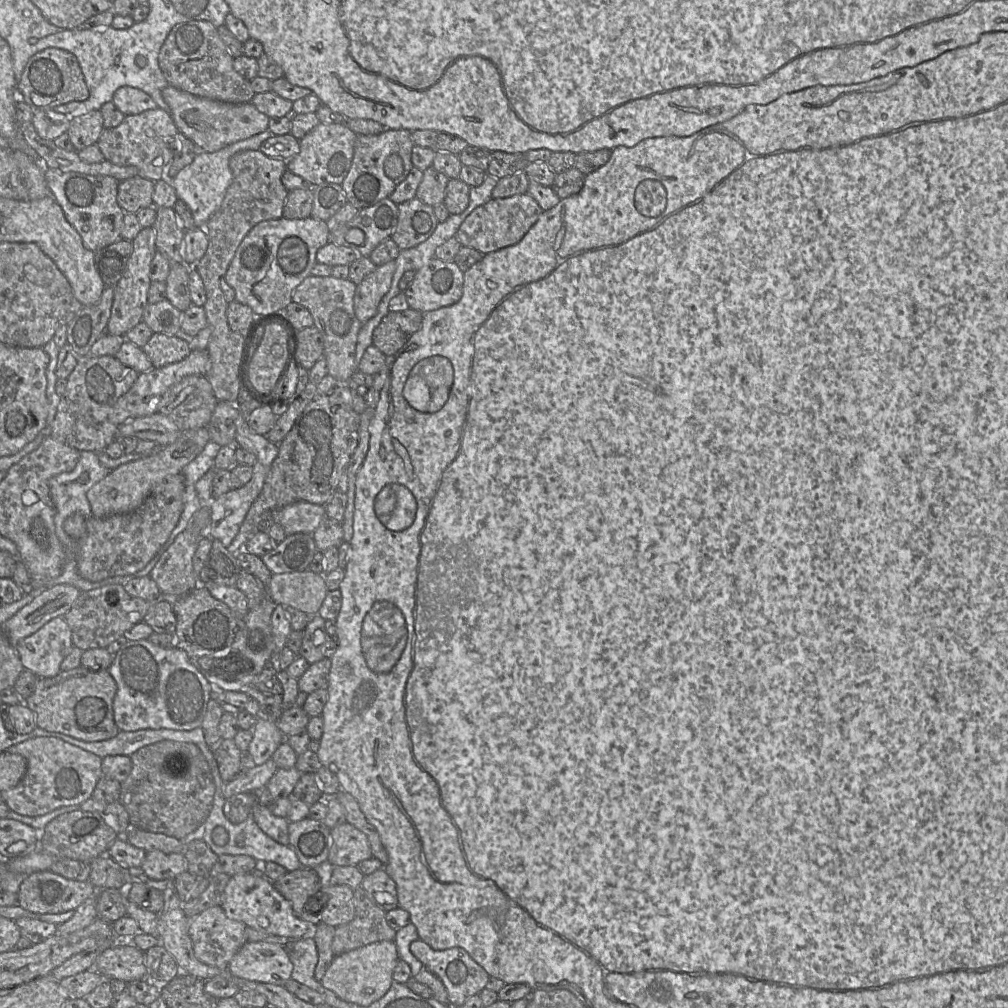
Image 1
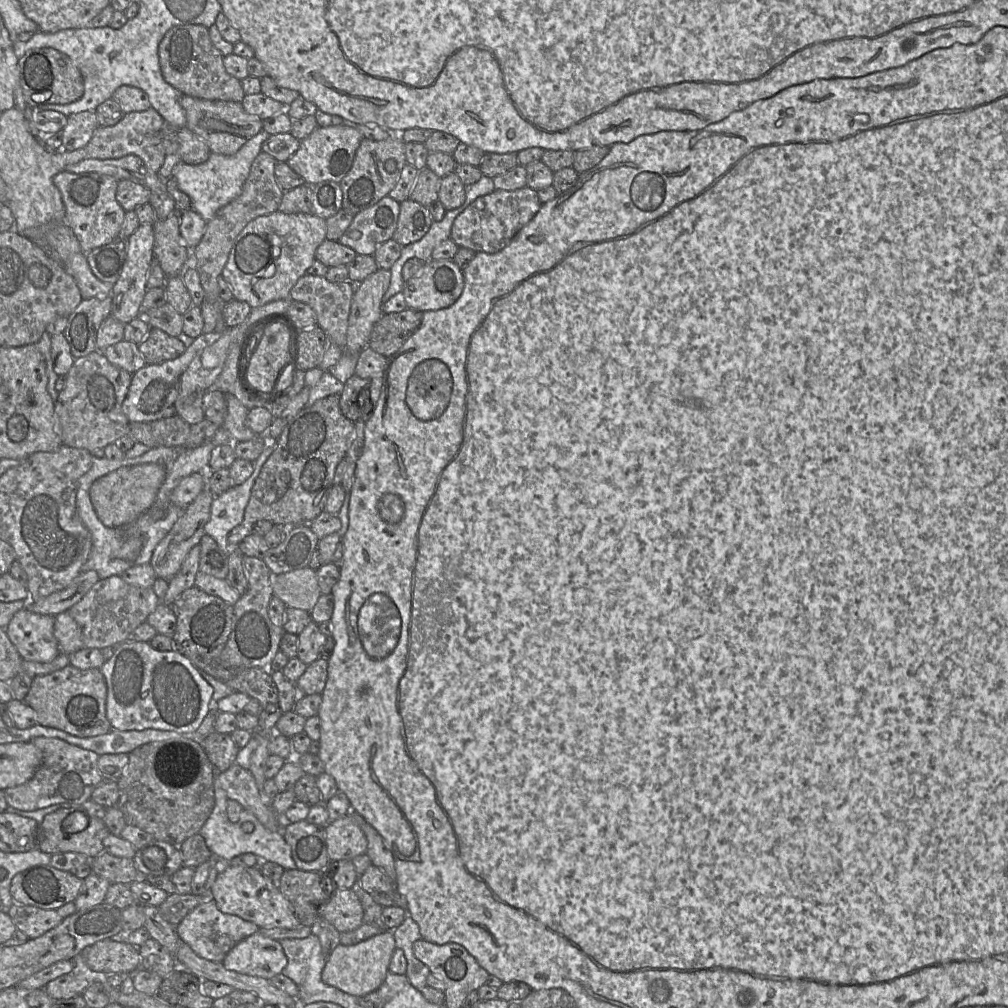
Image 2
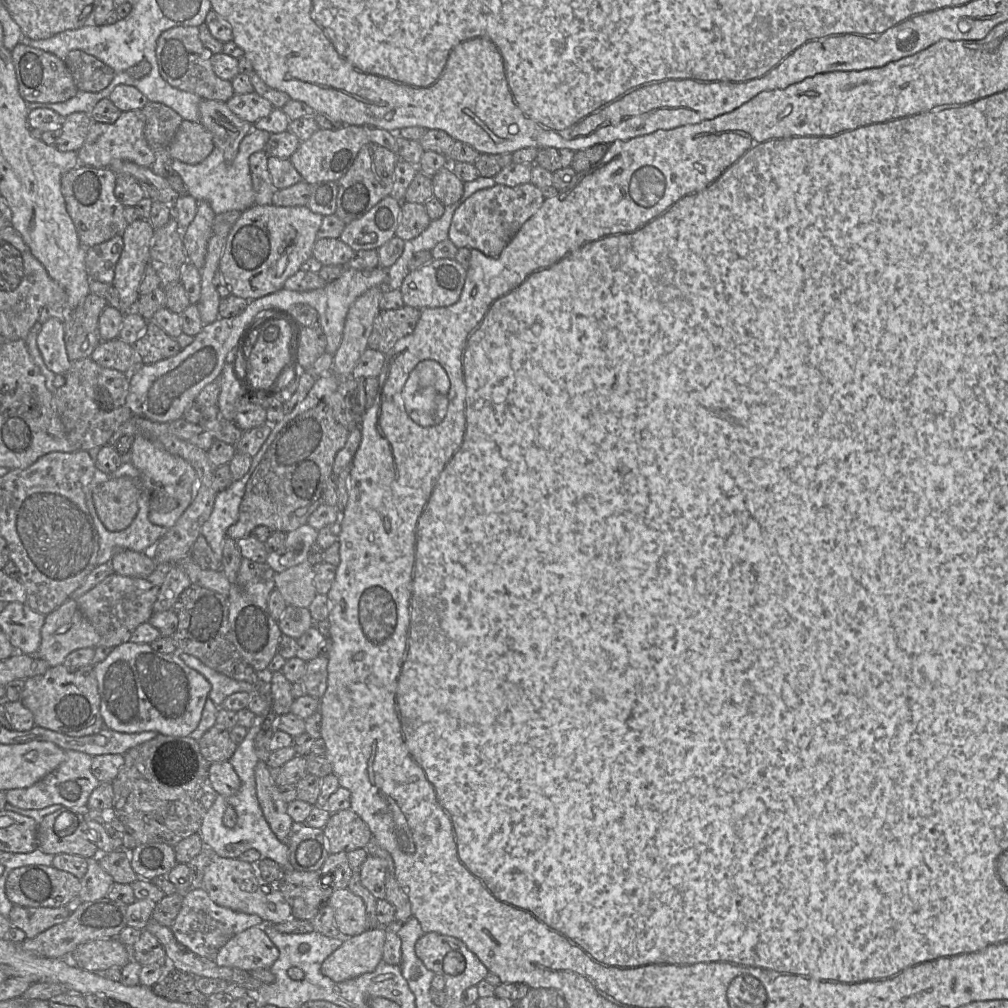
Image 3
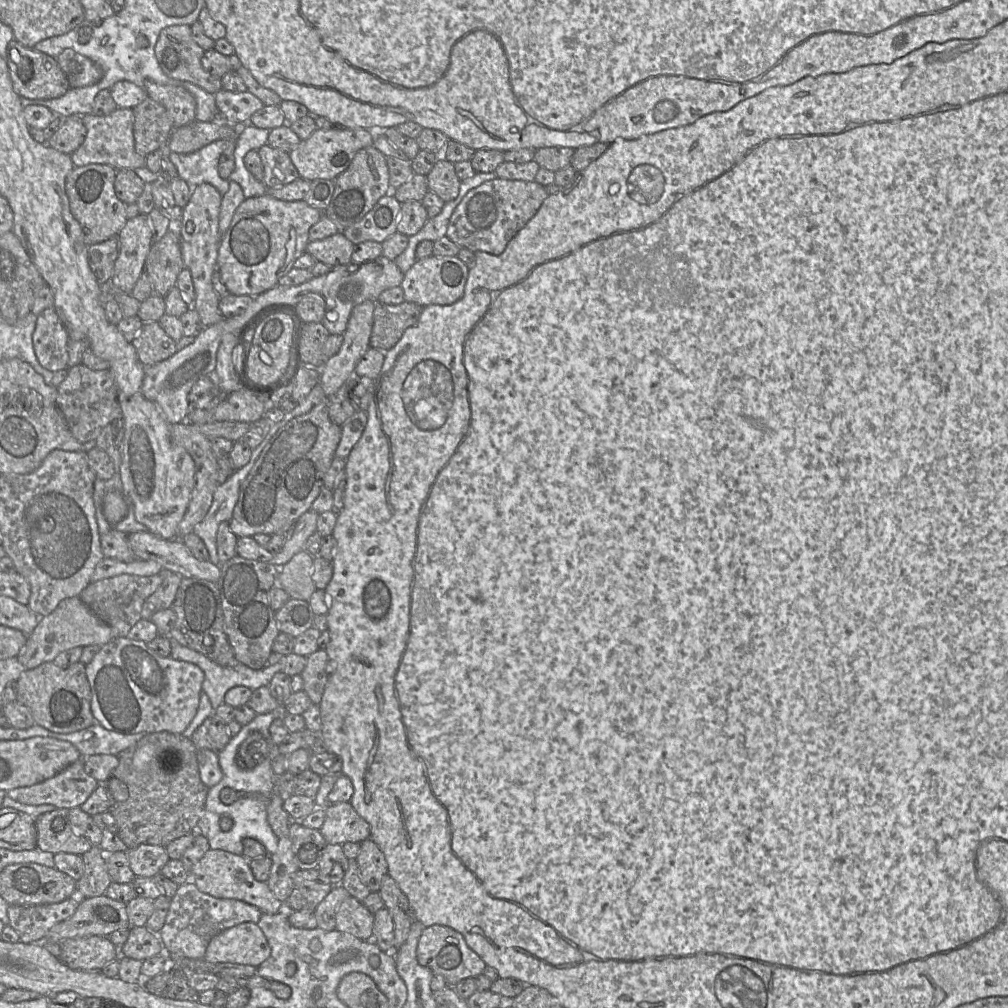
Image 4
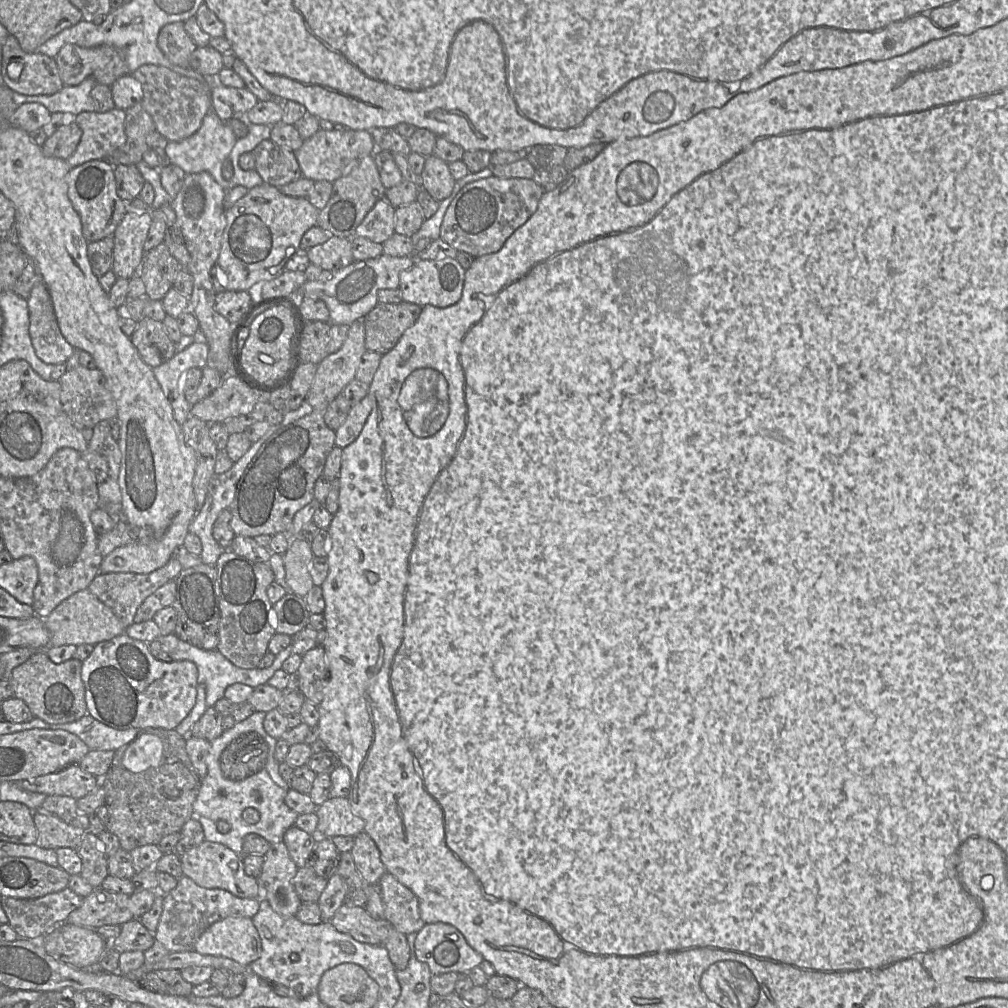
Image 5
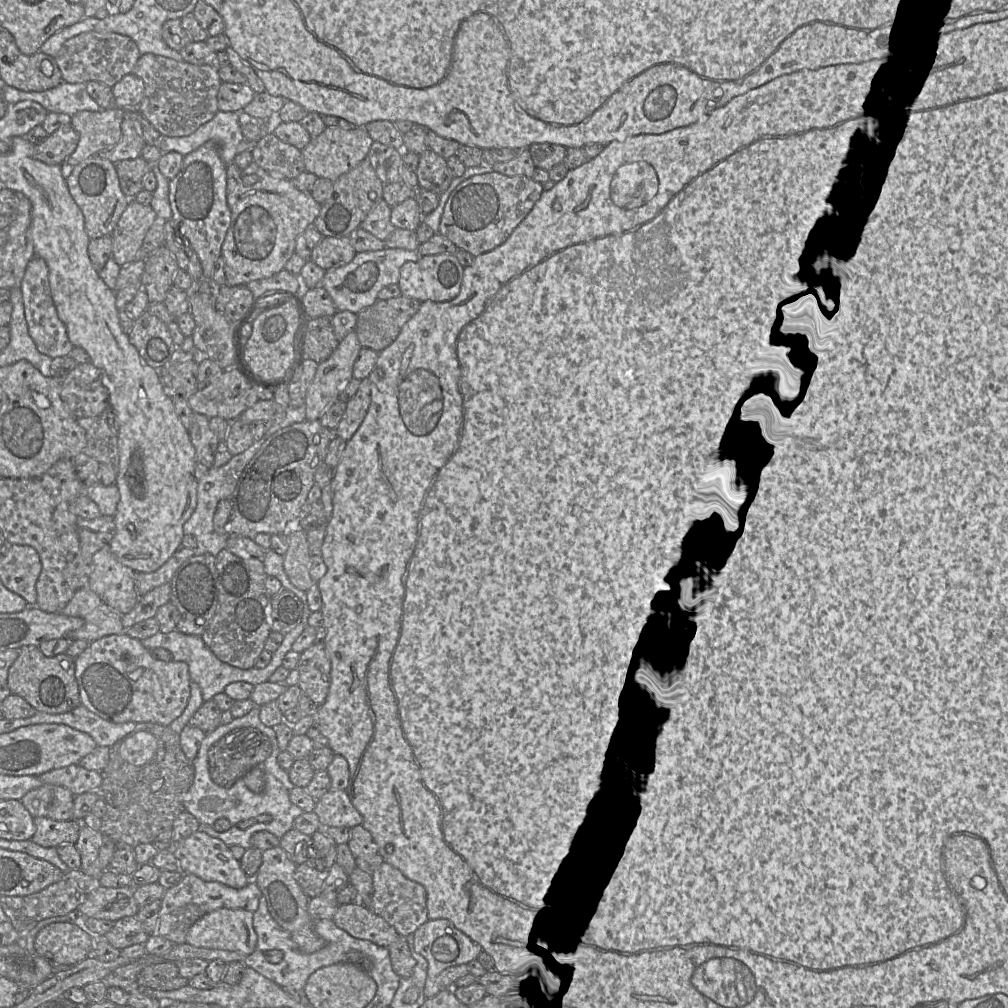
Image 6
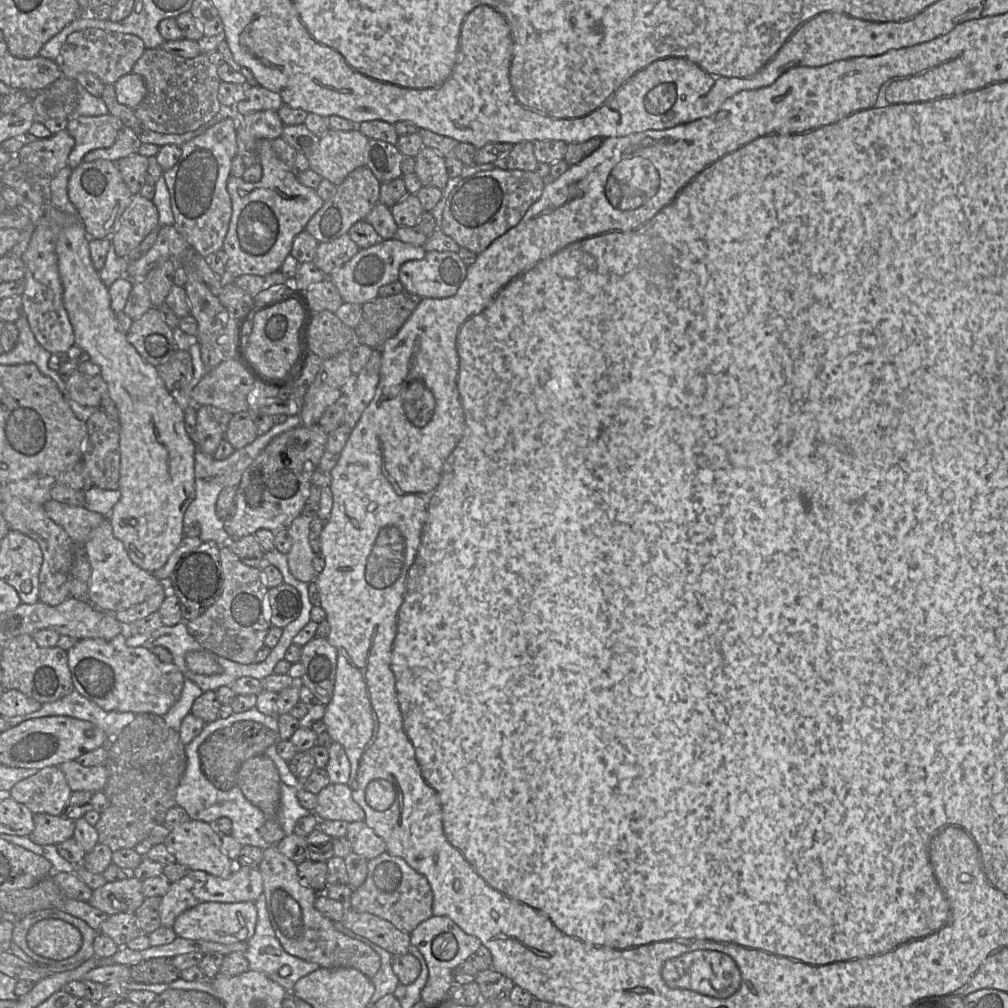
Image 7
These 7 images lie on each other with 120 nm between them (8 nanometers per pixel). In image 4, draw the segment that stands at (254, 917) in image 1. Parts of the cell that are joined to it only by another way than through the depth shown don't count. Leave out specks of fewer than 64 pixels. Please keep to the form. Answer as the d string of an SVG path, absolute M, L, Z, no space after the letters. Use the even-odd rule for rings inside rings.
M209 849L193 866L190 881L196 885L198 890L215 898L243 901L266 914L284 911L284 903L275 897L266 882L255 879L249 866L249 860L242 855L235 855L219 849Z

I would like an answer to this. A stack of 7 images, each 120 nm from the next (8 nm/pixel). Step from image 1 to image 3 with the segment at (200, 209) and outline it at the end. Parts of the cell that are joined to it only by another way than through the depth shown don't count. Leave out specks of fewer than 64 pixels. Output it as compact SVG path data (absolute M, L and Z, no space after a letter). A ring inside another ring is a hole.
M253 128L242 139L238 154L232 163L227 163L222 151L215 147L204 161L196 165L172 160L172 169L182 178L188 194L197 201L208 202L216 215L228 211L243 212L255 205L249 158L255 152L264 151L269 136L267 131Z

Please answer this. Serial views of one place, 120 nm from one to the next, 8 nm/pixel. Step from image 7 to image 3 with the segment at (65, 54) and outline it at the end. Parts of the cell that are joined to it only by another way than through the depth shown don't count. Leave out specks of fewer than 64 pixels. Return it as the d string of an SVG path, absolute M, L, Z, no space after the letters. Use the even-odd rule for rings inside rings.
M72 50L64 58L77 89L85 92L99 92L114 78L114 71L96 57L80 50Z

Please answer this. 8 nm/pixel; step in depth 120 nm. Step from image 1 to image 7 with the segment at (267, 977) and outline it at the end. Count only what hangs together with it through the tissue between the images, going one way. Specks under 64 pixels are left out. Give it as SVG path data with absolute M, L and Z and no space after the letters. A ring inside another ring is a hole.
M249 901L235 902L235 903L204 902L204 903L196 905L193 908L186 910L185 912L180 914L176 918L176 920L172 926L172 929L174 930L174 932L176 933L176 935L178 937L182 937L182 938L187 938L187 939L191 939L191 940L207 940L207 941L213 941L213 942L218 942L218 943L222 943L222 944L233 944L236 942L247 941L247 946L248 946L248 941L250 940L250 938L253 936L253 934L255 932L256 922L257 922L257 908L256 908L255 902L249 902Z

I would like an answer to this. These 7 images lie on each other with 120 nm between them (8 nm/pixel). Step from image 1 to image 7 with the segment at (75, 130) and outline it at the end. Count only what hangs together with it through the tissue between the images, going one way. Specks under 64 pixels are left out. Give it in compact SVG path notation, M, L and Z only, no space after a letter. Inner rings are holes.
M65 129L49 138L24 142L17 157L32 176L52 178L67 167L68 156L74 145L74 138Z

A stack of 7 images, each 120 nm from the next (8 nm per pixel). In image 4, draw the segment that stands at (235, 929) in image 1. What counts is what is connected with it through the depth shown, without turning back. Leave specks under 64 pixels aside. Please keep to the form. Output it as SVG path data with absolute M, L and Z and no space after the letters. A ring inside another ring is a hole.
M192 881L180 885L171 898L165 923L158 932L164 954L204 959L210 940L218 933L243 922L257 923L262 912L236 899L215 898L198 890Z

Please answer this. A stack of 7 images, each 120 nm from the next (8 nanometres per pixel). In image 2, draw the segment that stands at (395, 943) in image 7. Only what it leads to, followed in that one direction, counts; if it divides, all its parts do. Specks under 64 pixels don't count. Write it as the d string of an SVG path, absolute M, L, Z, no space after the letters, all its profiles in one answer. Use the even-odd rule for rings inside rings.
M336 888L320 909L320 916L340 933L358 928L364 917L360 899L350 888Z

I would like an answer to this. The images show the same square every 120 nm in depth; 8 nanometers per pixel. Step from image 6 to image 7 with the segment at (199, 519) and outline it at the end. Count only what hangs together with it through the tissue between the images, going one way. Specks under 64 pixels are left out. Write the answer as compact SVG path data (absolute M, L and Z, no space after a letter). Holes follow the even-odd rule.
M299 415L288 416L281 424L275 424L265 434L259 435L247 446L236 449L228 458L222 461L215 460L213 456L209 456L201 452L198 448L195 452L195 498L186 509L183 517L183 526L188 529L192 523L200 525L199 538L202 542L213 541L218 546L229 546L230 537L224 530L224 520L220 519L216 514L216 502L219 493L226 487L234 487L240 483L244 471L256 459L266 445L276 436L301 425Z

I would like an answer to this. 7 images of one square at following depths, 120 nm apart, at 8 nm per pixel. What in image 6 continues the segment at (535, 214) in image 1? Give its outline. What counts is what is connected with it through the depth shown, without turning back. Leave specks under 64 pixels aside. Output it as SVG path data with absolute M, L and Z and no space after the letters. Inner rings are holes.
M494 171L475 175L460 183L449 196L438 233L450 240L457 249L465 250L476 257L502 244L530 212L542 192L542 185L530 177L507 176Z

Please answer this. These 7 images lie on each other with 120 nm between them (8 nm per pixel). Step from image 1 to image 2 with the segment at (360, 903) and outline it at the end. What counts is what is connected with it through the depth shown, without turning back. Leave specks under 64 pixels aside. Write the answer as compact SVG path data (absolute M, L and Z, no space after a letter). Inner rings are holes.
M359 880L355 882L351 889L361 901L364 917L358 928L341 933L340 944L342 945L354 945L388 930L382 917L384 907L378 904L372 896L362 888Z

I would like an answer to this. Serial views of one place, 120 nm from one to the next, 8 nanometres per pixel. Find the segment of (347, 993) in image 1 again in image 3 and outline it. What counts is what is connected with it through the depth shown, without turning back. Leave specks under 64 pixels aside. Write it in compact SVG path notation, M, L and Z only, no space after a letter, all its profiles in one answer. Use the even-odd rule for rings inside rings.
M378 926L346 938L322 963L321 972L342 982L372 972L382 961L386 929Z

